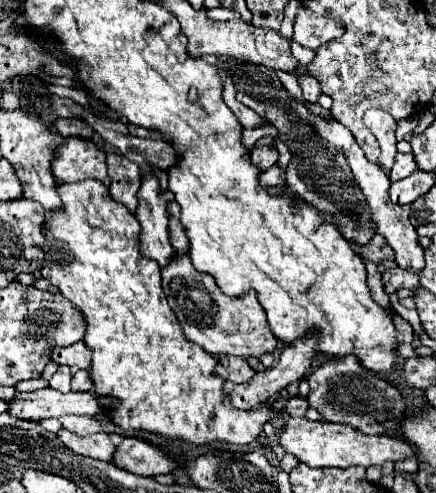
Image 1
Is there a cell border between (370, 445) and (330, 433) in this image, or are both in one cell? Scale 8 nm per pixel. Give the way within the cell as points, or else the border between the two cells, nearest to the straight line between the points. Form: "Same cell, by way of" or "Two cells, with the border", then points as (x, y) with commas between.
Same cell, by way of (360, 442)

